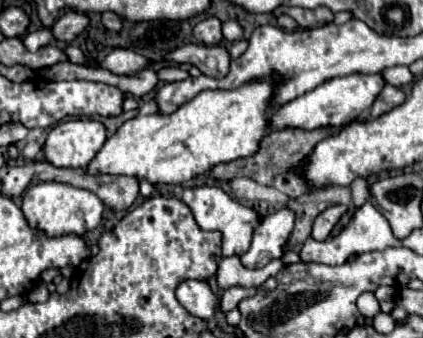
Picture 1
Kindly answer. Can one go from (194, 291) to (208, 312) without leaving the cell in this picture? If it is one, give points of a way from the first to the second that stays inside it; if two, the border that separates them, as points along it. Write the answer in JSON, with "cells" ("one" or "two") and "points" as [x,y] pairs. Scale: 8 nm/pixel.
{"cells":"one","points":[[202,299]]}

